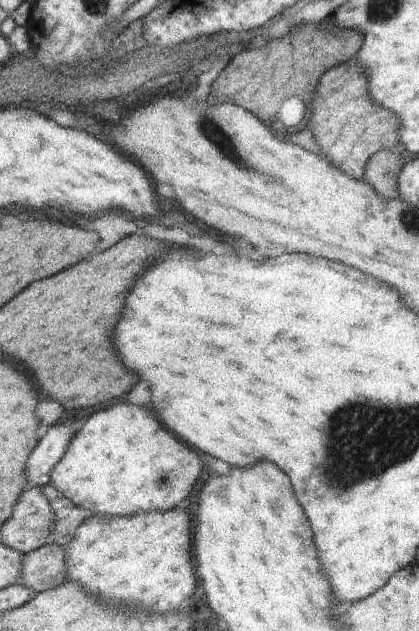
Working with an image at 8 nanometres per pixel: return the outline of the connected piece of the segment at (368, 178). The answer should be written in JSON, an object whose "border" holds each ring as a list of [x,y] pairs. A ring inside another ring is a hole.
{"border":[[[378,150],[366,161],[362,181],[370,185],[378,198],[399,199],[396,177],[403,165],[401,161],[399,152],[390,154],[386,150]]]}

